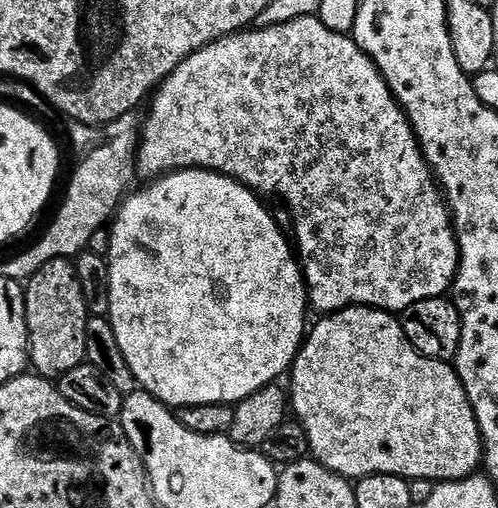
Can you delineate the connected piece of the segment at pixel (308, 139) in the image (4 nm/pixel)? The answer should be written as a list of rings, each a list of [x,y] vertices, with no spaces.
[[[305,16],[271,28],[254,26],[235,32],[233,36],[222,36],[180,62],[172,75],[157,86],[149,104],[150,113],[146,120],[144,116],[140,143],[136,148],[137,174],[157,178],[167,172],[178,172],[181,168],[207,168],[210,172],[222,172],[239,180],[244,187],[251,188],[263,198],[279,196],[294,215],[292,236],[296,241],[296,255],[302,265],[302,273],[306,276],[308,304],[313,311],[315,308],[318,314],[329,314],[359,307],[400,314],[412,306],[412,302],[446,296],[451,291],[454,278],[458,275],[458,239],[454,236],[454,221],[442,189],[430,171],[422,147],[418,145],[418,135],[412,130],[409,118],[387,86],[386,79],[347,33],[333,32],[317,16]]]

